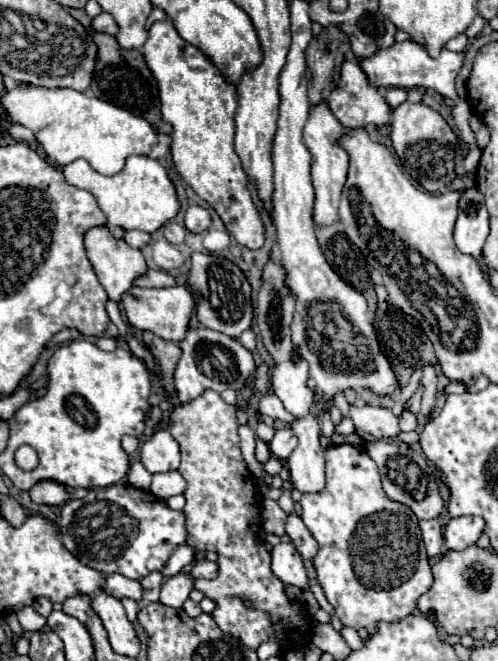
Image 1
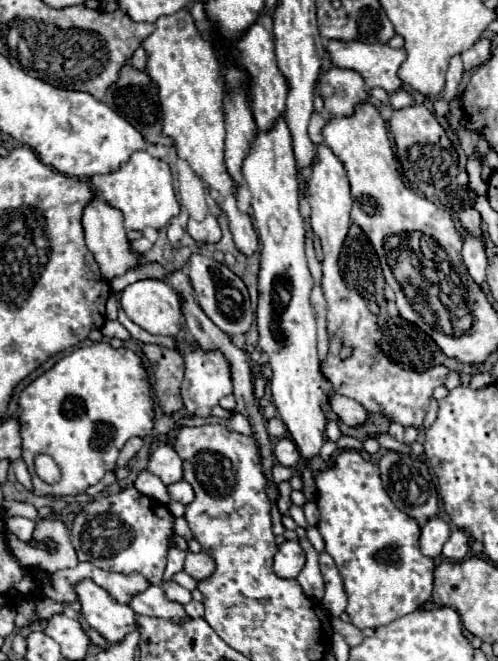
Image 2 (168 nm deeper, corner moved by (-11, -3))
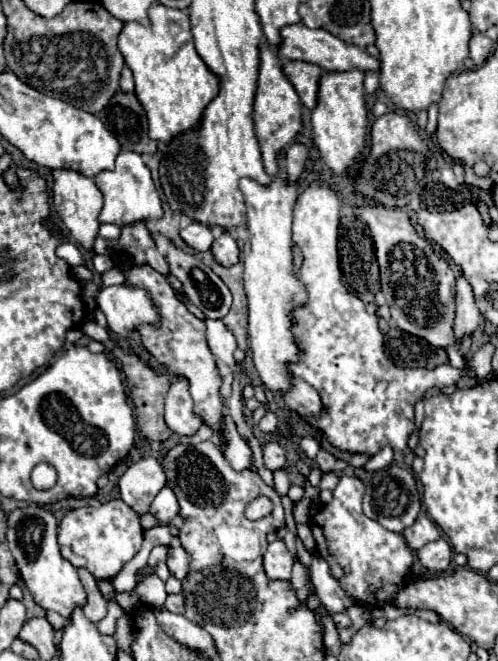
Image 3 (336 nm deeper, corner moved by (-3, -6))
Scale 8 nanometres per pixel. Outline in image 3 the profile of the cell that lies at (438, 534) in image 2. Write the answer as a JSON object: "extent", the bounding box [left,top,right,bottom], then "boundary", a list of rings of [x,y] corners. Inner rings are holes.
{"extent":[404,514,440,550],"boundary":[[[420,514],[416,518],[416,522],[404,530],[404,536],[406,536],[406,542],[412,550],[418,550],[420,546],[428,544],[428,542],[434,542],[440,538],[440,532],[436,528],[436,524],[426,516],[426,514]]]}

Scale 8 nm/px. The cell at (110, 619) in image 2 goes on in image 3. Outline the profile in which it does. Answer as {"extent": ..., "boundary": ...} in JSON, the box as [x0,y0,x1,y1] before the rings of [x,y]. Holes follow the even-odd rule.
{"extent":[6,504,86,618],"boundary":[[[38,504],[14,508],[12,512],[8,512],[8,518],[6,518],[6,544],[16,560],[20,578],[24,580],[24,586],[30,592],[32,600],[44,610],[54,610],[64,618],[68,618],[76,602],[80,602],[80,606],[86,604],[86,592],[80,584],[76,568],[68,560],[64,560],[60,554],[60,548],[56,542],[56,528],[58,528],[58,522],[52,516],[52,512],[48,512]]]}

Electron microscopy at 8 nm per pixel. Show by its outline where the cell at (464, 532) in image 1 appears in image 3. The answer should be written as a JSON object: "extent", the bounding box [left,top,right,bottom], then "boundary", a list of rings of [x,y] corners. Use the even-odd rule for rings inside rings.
{"extent":[416,540,452,572],"boundary":[[[436,540],[430,542],[426,546],[422,546],[420,550],[416,550],[416,560],[420,562],[422,568],[430,570],[430,572],[442,572],[448,568],[450,560],[452,560],[452,548],[446,540]]]}

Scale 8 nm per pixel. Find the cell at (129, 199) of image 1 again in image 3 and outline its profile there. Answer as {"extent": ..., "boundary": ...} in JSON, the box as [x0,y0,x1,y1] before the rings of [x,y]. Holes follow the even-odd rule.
{"extent":[94,150,162,226],"boundary":[[[122,150],[118,154],[116,168],[112,172],[100,172],[94,180],[104,196],[104,206],[102,206],[102,212],[98,216],[98,222],[110,222],[110,224],[122,226],[124,222],[138,222],[138,220],[162,216],[160,196],[158,196],[156,186],[152,182],[150,170],[144,166],[140,154]]]}

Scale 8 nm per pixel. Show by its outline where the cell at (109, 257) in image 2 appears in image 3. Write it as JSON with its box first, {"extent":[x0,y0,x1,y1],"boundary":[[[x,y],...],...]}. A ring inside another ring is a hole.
{"extent":[50,168,104,250],"boundary":[[[56,168],[50,170],[54,184],[52,184],[52,202],[54,202],[54,212],[58,216],[58,220],[62,222],[64,230],[78,242],[82,244],[86,250],[92,250],[94,246],[94,238],[98,234],[98,214],[100,214],[100,206],[104,204],[102,194],[98,190],[98,186],[94,184],[94,178],[80,174],[78,170],[72,168]]]}

